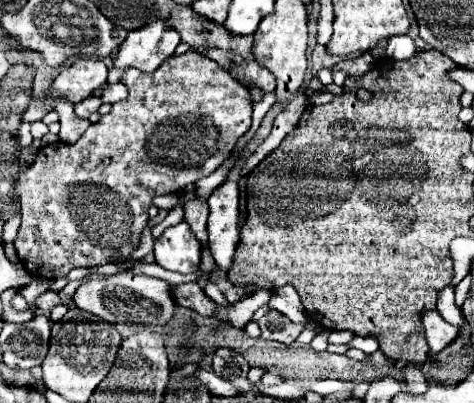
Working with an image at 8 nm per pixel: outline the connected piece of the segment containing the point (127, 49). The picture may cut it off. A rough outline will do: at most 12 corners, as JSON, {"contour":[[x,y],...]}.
{"contour":[[164,20],[128,32],[108,82],[124,68],[154,72],[182,42]]}

